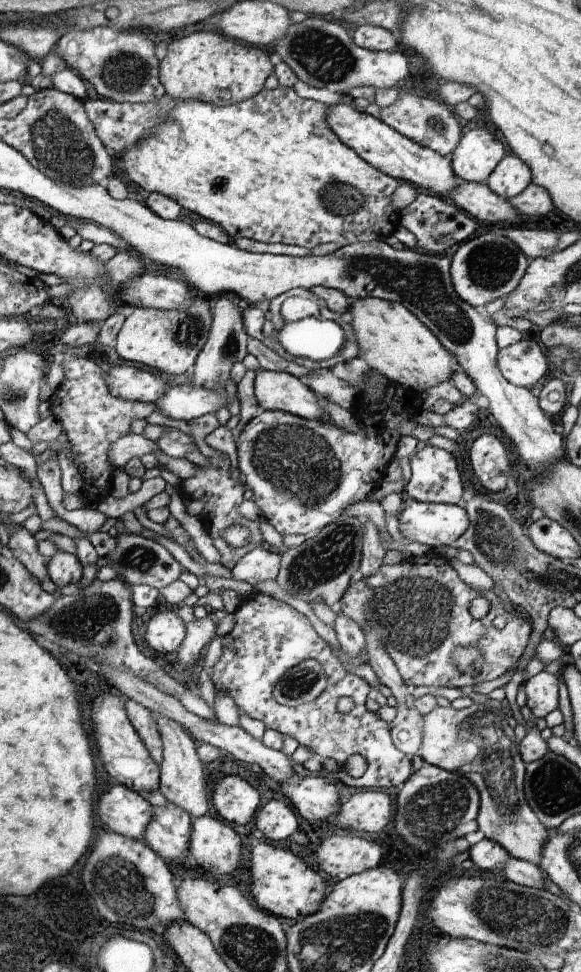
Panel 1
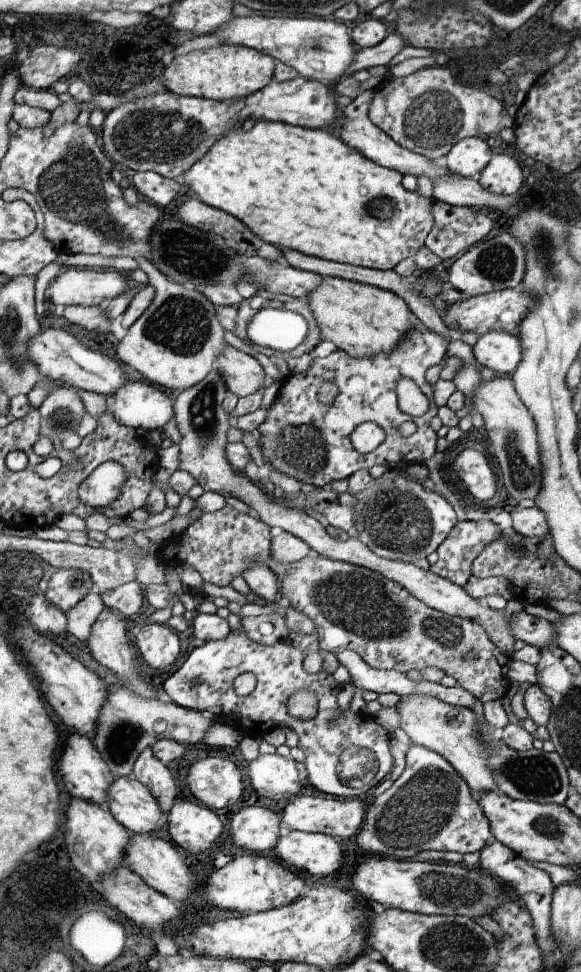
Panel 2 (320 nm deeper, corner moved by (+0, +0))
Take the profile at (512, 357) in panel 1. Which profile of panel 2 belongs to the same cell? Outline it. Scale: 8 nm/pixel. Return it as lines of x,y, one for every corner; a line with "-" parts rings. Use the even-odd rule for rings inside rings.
496,331
480,335
472,351
476,361
498,375
512,374
522,360
522,344
515,333

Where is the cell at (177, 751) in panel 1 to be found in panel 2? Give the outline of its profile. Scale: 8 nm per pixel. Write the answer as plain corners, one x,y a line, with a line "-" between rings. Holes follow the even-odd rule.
105,607
102,614
98,616
98,620
94,622
88,646
92,651
96,664
98,664
96,670
104,670
110,680
122,685
122,688
128,688
128,692
132,692
136,696
160,698
152,684
148,684
142,678
139,678
136,662
134,662
134,654
132,654
132,648
130,648
127,639
126,625
129,618
130,616
122,618
118,612
114,612
114,609

